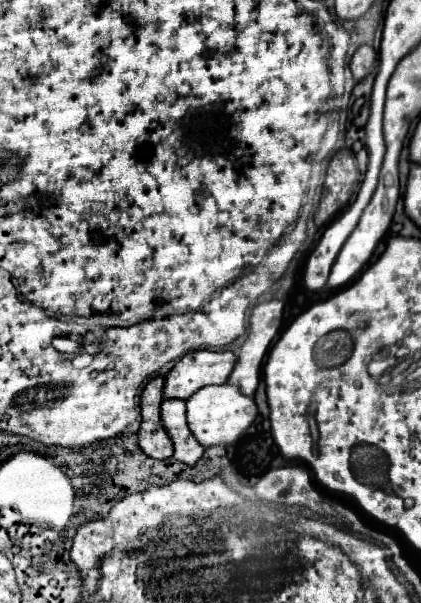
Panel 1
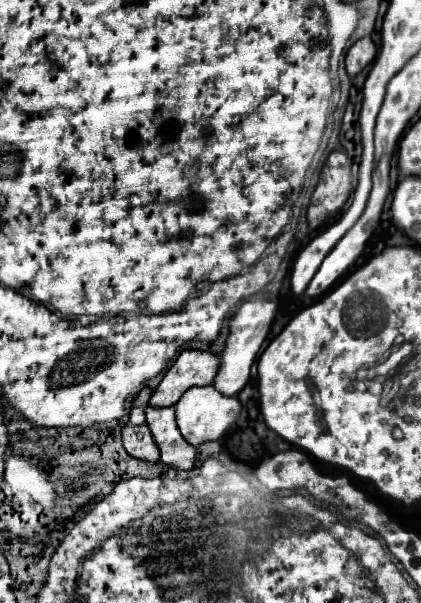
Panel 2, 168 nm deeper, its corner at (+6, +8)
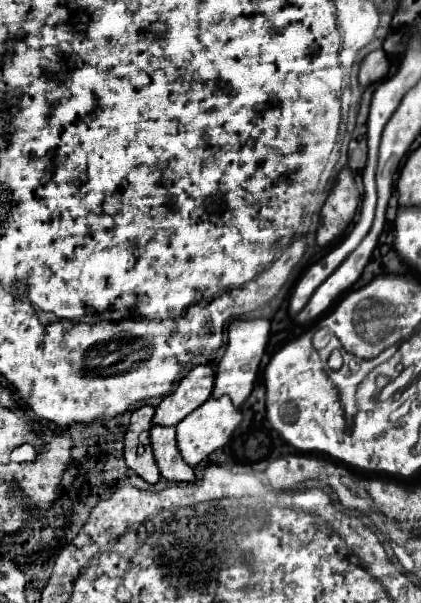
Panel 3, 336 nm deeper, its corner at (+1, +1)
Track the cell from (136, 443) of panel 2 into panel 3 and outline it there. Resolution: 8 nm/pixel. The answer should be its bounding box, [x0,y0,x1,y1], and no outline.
[125,427,161,483]

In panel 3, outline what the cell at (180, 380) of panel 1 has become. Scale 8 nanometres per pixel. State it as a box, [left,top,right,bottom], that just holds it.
[155,365,215,425]

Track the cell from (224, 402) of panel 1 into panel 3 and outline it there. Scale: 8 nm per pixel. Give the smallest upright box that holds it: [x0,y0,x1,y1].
[177,397,241,467]

